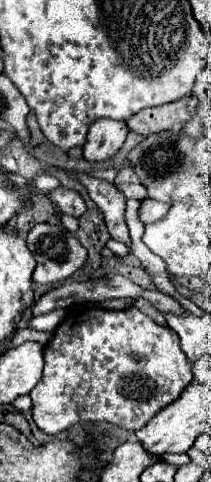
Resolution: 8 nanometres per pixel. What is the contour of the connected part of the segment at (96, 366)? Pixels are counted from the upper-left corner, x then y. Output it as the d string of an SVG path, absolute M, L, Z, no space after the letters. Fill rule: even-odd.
M89 306L67 314L45 346L43 378L29 392L33 400L33 420L45 434L59 434L79 422L109 422L127 432L135 432L161 408L175 402L191 380L191 362L179 346L179 336L171 328L155 324L141 310L103 310Z

